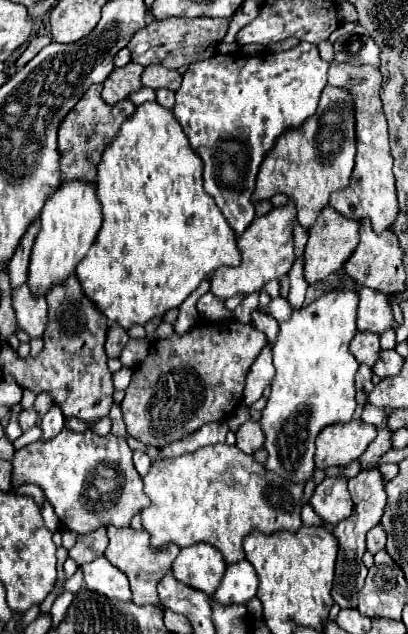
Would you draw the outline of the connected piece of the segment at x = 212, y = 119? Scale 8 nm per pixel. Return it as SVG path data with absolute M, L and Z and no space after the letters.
M300 42L296 48L286 52L264 52L260 56L244 58L238 54L216 54L208 60L194 62L188 66L182 86L176 90L174 112L182 124L190 146L200 154L204 162L204 188L214 196L222 214L230 222L236 234L242 234L254 220L252 190L256 184L258 168L266 152L274 146L276 138L286 130L300 126L308 116L314 114L322 88L328 82L330 64L318 54L318 46L310 42Z

